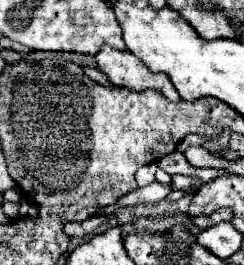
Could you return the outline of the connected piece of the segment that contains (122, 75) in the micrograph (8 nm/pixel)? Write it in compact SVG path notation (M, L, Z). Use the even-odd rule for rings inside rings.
M103 47L97 55L97 69L109 77L113 85L127 87L131 91L141 89L157 89L167 99L179 101L179 93L173 89L173 83L165 73L153 73L147 69L145 63L141 63L139 57L135 57L131 51L117 51L113 47Z

